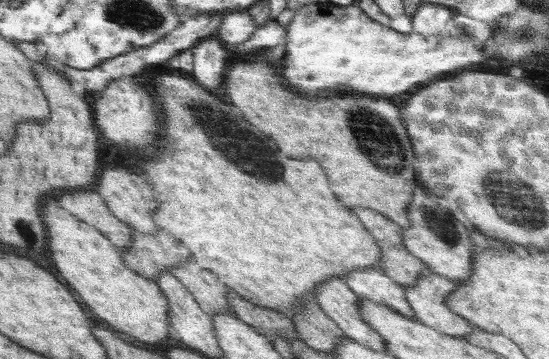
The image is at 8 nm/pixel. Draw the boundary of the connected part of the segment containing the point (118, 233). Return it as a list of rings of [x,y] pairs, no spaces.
[[[96,190],[92,192],[68,192],[64,196],[58,196],[56,200],[68,212],[98,229],[118,248],[130,246],[133,230],[110,213],[110,209],[106,208],[104,199]]]

